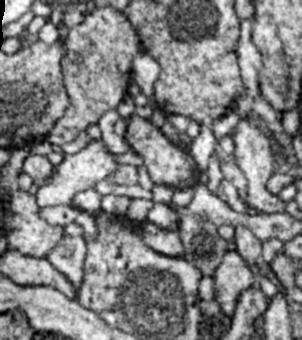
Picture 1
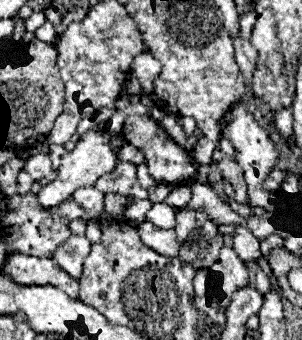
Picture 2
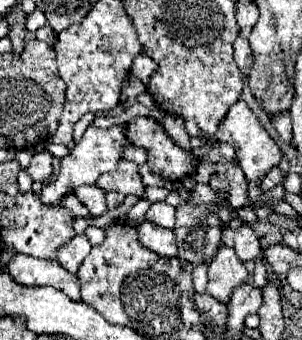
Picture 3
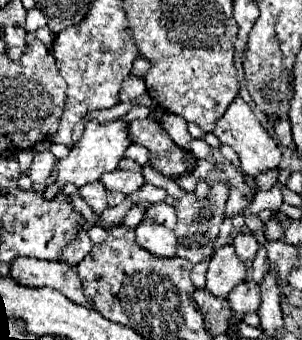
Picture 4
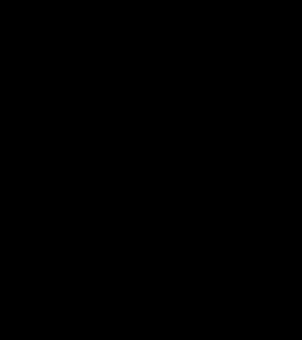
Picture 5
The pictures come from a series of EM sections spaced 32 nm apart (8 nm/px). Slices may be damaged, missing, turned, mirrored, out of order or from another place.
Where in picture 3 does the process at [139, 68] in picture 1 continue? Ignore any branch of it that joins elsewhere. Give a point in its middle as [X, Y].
[143, 67]

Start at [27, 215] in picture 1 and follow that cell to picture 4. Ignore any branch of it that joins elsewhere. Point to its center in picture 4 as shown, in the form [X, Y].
[24, 224]

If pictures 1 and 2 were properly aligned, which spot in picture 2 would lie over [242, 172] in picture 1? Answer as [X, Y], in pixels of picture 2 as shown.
[241, 170]

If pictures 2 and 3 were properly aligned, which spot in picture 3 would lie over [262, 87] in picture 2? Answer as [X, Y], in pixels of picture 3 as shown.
[262, 87]

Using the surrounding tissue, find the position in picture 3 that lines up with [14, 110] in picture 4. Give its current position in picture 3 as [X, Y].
[14, 110]

